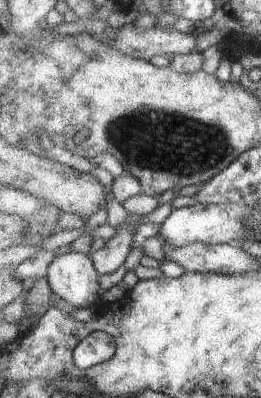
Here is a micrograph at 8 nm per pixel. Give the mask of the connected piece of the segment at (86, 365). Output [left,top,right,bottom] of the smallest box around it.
[75,333,116,369]

